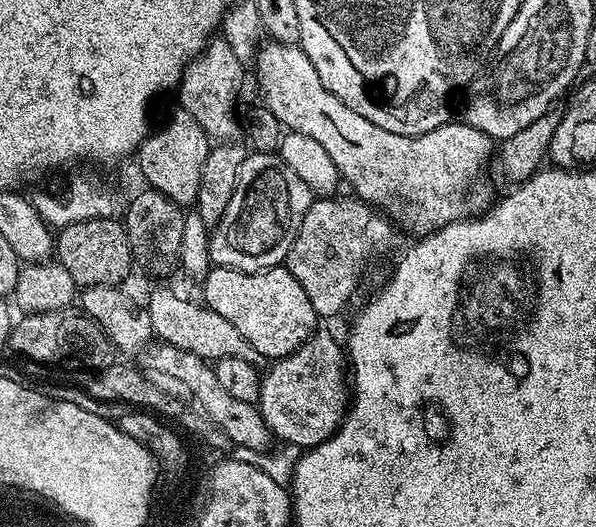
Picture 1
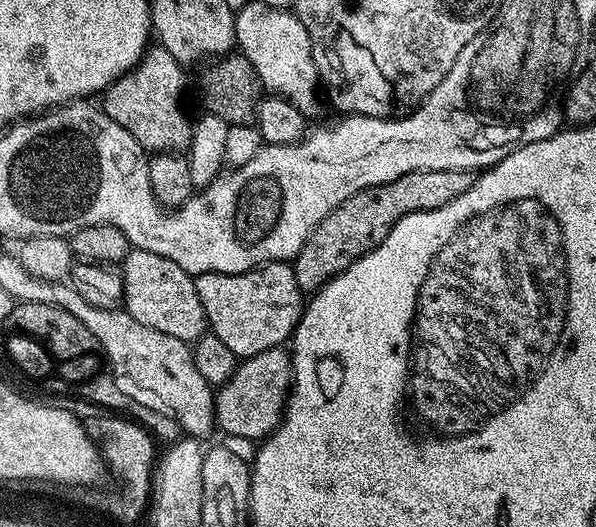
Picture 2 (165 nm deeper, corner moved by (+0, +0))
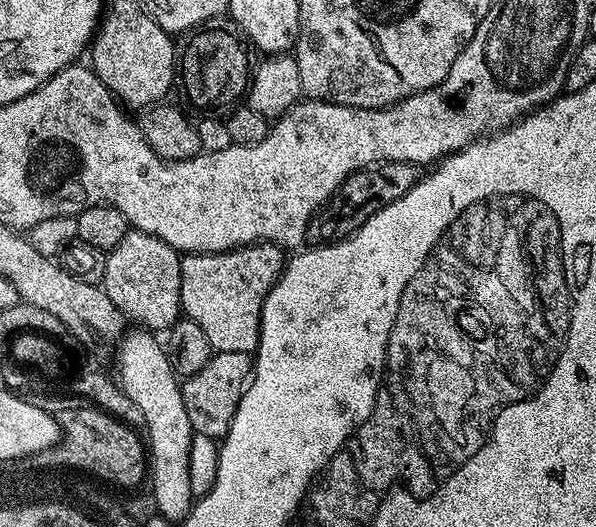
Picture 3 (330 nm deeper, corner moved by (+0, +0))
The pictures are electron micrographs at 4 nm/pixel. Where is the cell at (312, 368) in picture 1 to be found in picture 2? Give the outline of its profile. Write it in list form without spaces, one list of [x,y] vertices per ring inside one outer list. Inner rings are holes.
[[[287,347],[262,350],[262,354],[241,359],[235,374],[215,389],[215,427],[223,435],[242,435],[255,442],[263,441],[280,425],[291,386],[292,357]]]

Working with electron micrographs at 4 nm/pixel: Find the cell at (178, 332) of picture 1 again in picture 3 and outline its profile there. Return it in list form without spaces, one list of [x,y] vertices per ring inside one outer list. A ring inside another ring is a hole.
[[[131,229],[105,257],[104,292],[127,319],[154,332],[167,331],[182,314],[180,257],[176,249],[157,236]]]

